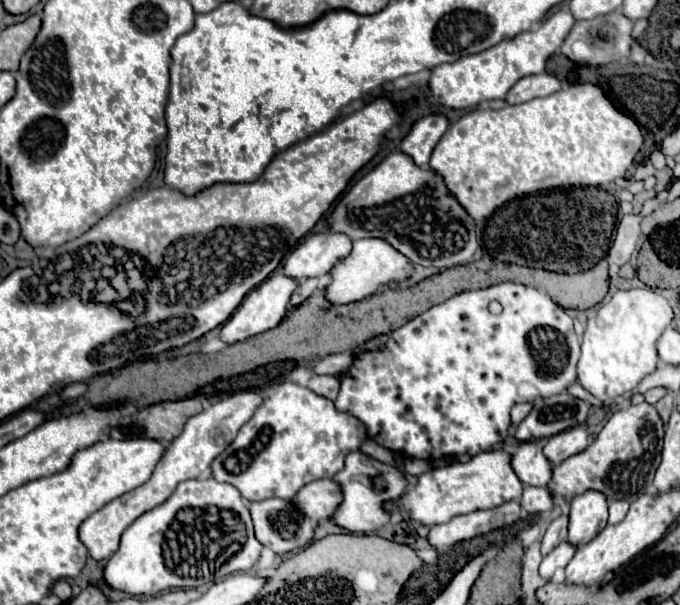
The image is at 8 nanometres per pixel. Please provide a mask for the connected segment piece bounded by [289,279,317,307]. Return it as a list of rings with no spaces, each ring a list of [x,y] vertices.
[[[303,279],[301,283],[299,283],[299,287],[297,287],[297,291],[293,291],[293,295],[291,295],[291,305],[293,307],[297,307],[297,305],[301,305],[307,297],[311,297],[311,293],[317,289],[317,279]]]

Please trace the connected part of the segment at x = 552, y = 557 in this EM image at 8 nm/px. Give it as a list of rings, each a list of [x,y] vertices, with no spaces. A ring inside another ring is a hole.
[[[567,541],[559,543],[549,555],[543,557],[543,561],[541,561],[541,565],[539,565],[539,575],[541,575],[543,579],[551,579],[553,573],[555,573],[555,569],[565,567],[565,565],[571,561],[571,557],[575,555],[575,549],[577,549],[577,547],[573,547],[573,545],[567,543]]]

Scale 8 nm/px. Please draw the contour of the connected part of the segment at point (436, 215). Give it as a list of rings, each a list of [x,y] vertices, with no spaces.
[[[401,151],[387,155],[379,165],[375,165],[357,183],[353,183],[353,187],[335,205],[333,213],[327,219],[327,225],[331,231],[345,233],[351,239],[381,237],[381,239],[389,241],[397,251],[407,255],[415,265],[423,265],[423,267],[449,269],[455,265],[469,263],[469,259],[473,257],[473,253],[479,247],[479,241],[475,235],[475,221],[447,191],[443,179],[437,173],[433,173],[431,169],[417,167],[413,163],[413,159]]]

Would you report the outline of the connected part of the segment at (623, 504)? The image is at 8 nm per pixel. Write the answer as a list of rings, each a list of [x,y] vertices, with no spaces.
[[[611,501],[609,503],[609,519],[607,519],[607,523],[609,525],[619,523],[625,517],[625,511],[627,509],[629,509],[629,503],[627,501]]]

